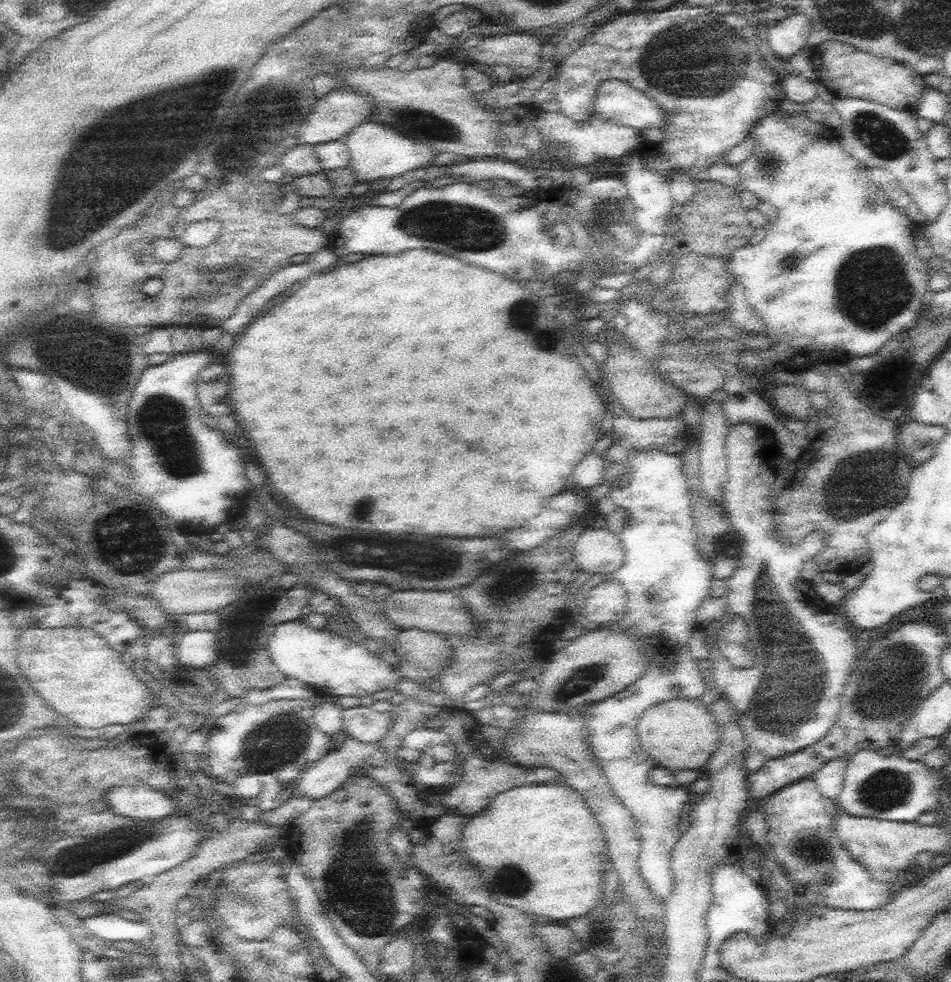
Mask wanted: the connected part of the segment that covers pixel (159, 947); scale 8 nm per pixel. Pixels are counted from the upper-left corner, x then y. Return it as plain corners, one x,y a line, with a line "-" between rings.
260,817
254,822
236,818
210,839
204,839
196,850
196,854
192,855
185,863
179,864
169,871
161,872
154,878
154,882
150,886
144,886
144,888
136,890
134,894
122,898
122,908
130,908
130,910
140,912
140,916
144,920
148,918
148,922
154,930
154,948
158,952
160,966
182,966
183,960
180,960
180,952
176,946
176,935
184,919
176,911
176,902
180,902
182,898
194,893
195,884
202,876
209,879
210,874
226,867
230,862
238,862
255,853
272,850
285,839
287,832
284,829
270,826
270,824
262,822

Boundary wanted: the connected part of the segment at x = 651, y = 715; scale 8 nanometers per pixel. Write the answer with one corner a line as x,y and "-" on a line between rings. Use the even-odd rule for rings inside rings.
670,700
648,708
637,725
642,748
662,766
671,771
701,770
720,747
720,731
709,707
698,700

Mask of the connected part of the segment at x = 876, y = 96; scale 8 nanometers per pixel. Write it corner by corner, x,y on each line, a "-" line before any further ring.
829,40
817,45
812,57
818,64
816,72
821,82
835,98
872,100
900,111
917,112
928,85
924,75
908,63
890,58
880,58
839,40

